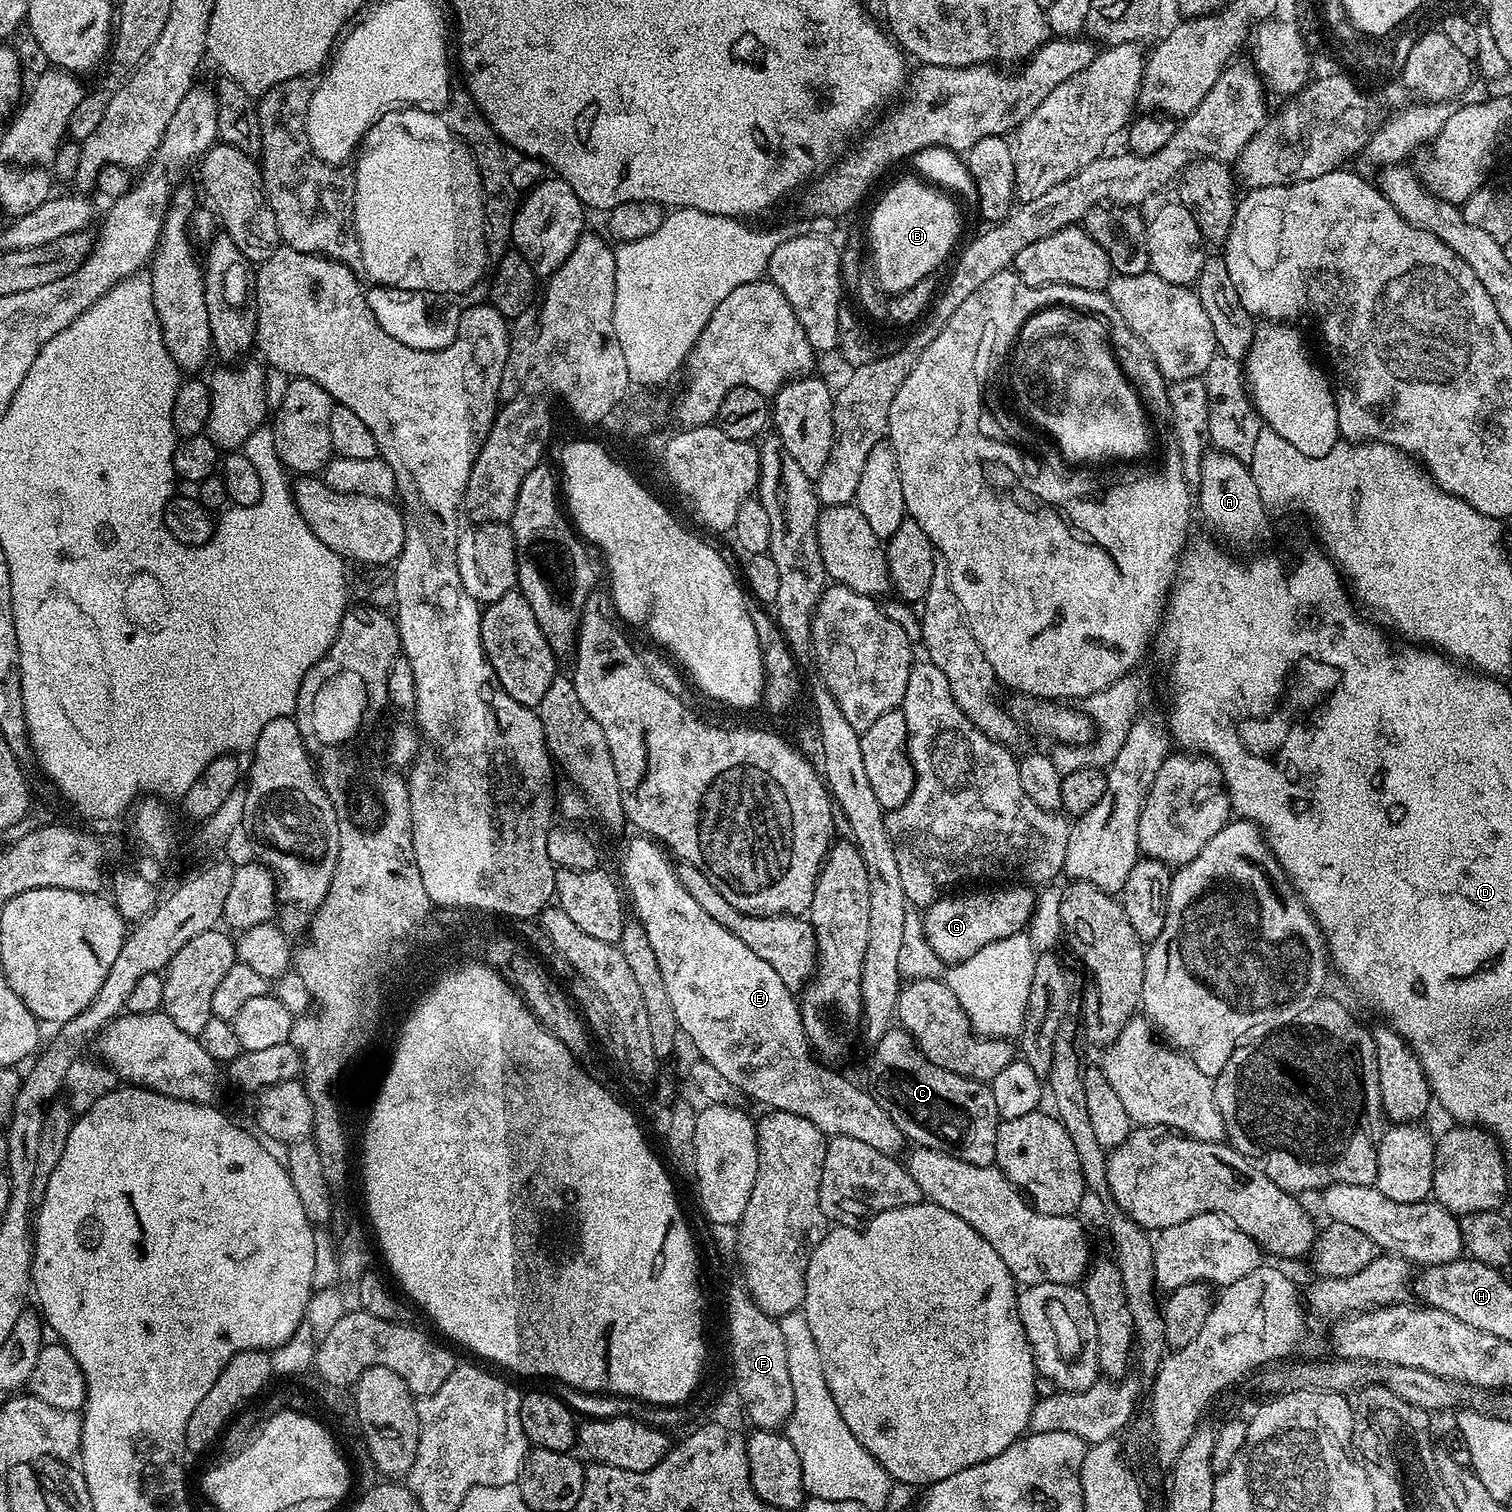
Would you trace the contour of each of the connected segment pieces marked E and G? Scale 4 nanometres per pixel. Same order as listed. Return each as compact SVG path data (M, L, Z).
M636 834L636 837L633 838L632 841L629 842L628 845L624 848L624 857L620 860L620 872L624 875L624 884L623 887L626 889L628 887L628 892L632 895L632 908L634 911L635 919L640 921L640 924L646 930L646 938L650 938L650 947L654 950L654 957L658 960L658 967L662 974L663 985L666 986L667 997L670 998L670 1003L674 1006L674 1015L677 1018L677 1026L679 1031L683 1033L684 1036L688 1035L688 1040L693 1044L694 1047L697 1048L699 1059L705 1060L706 1062L710 1062L710 1066L714 1066L714 1070L718 1070L718 1074L722 1074L722 1078L726 1078L726 1082L730 1082L736 1088L737 1093L749 1096L752 1100L757 1100L760 1104L765 1104L763 1107L768 1110L775 1110L777 1112L789 1112L790 1114L798 1114L802 1118L806 1118L810 1122L814 1122L814 1126L818 1126L818 1130L822 1130L825 1136L831 1138L834 1136L845 1136L846 1138L858 1138L858 1142L866 1142L866 1146L874 1146L874 1150L878 1150L879 1152L886 1152L889 1154L900 1154L905 1151L904 1144L906 1145L906 1137L902 1134L902 1130L898 1130L898 1126L894 1126L894 1122L890 1118L890 1114L886 1114L886 1110L882 1110L882 1106L878 1106L878 1102L872 1097L871 1091L859 1088L856 1084L851 1084L850 1081L847 1080L844 1076L839 1076L836 1072L831 1072L829 1065L827 1063L821 1062L814 1055L812 1046L808 1042L808 1035L806 1034L806 1030L802 1026L802 1014L800 1013L800 1006L797 1000L797 997L794 995L793 989L790 989L786 986L786 982L782 982L782 978L778 978L778 973L775 972L774 969L766 962L762 962L762 958L758 958L758 954L754 954L754 950L750 950L750 946L746 946L746 942L742 942L742 938L734 938L734 934L730 934L730 930L726 930L726 926L718 926L718 922L714 922L714 918L710 918L710 914L706 914L706 910L702 910L702 906L698 906L698 902L694 902L694 898L690 898L690 894L686 890L684 886L680 884L680 878L677 872L677 869L672 868L673 861L670 859L669 853L665 851L663 847L657 841L649 838L644 834Z
M1004 886L993 887L996 888L993 892L968 892L965 896L949 895L947 898L937 900L935 904L928 905L922 916L924 921L922 936L926 941L927 947L932 947L933 954L938 959L945 960L945 965L960 964L988 944L995 944L1002 940L1011 940L1029 927L1029 920L1036 908L1037 893L1028 886L1012 886L1016 888L1000 887Z

